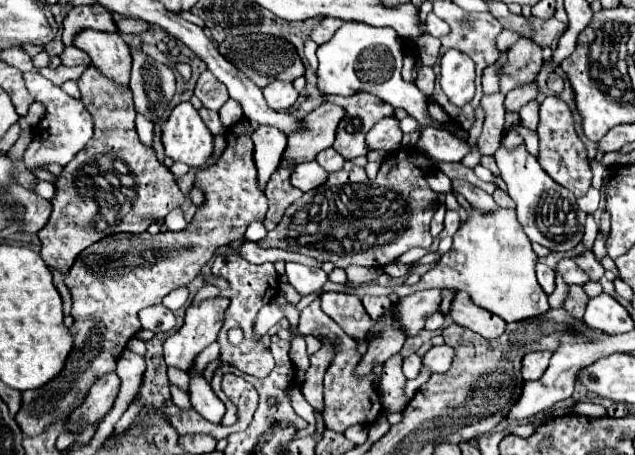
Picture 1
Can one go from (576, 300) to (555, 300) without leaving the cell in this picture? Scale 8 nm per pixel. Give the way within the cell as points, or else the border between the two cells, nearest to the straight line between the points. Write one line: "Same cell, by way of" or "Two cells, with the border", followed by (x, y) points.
Two cells, with the border (562, 307), (568, 293), (568, 285)

